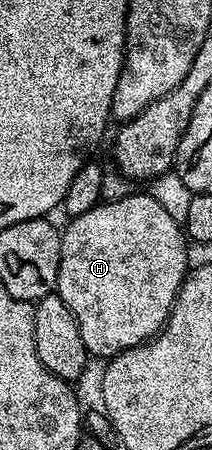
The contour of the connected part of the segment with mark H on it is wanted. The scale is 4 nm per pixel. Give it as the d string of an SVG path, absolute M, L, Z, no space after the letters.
M131 192L120 200L105 200L88 208L80 216L70 218L61 231L60 272L56 292L68 304L76 324L80 328L80 340L84 340L87 355L94 354L101 360L115 358L128 348L136 348L149 342L166 326L174 307L176 296L188 273L186 246L188 239L183 227L164 207L156 204L153 193Z

